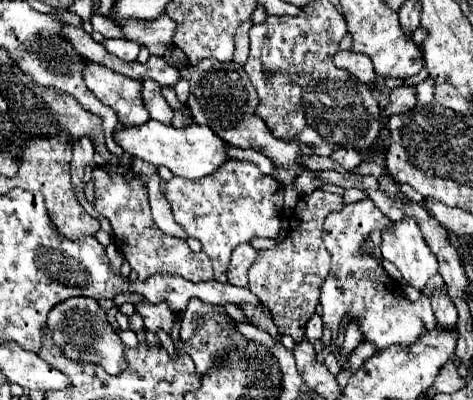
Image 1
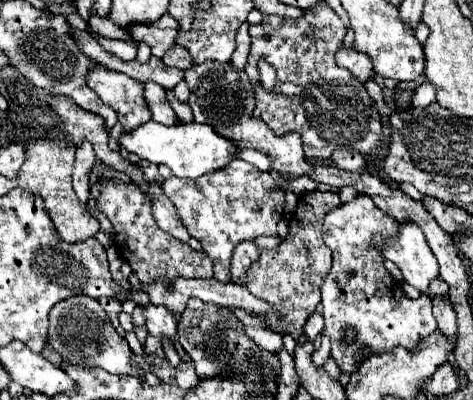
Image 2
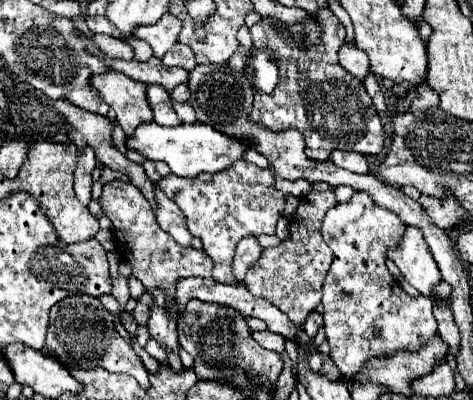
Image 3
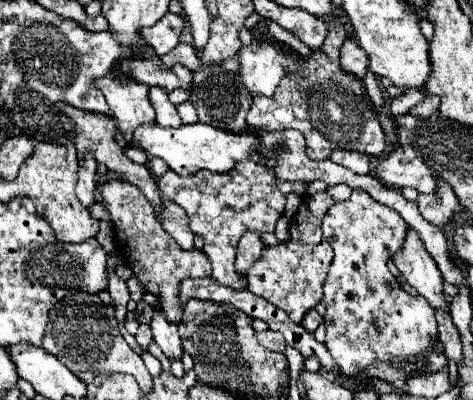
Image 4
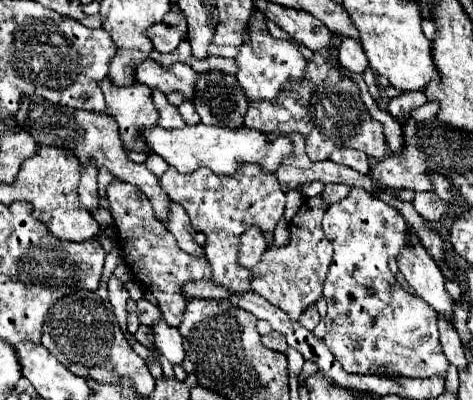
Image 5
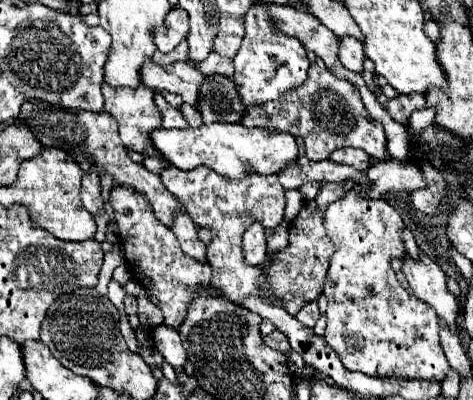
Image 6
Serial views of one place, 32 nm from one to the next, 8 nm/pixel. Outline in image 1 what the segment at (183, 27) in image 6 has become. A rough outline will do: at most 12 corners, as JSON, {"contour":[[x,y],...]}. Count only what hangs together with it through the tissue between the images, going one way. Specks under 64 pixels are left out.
{"contour":[[164,14],[154,22],[120,24],[126,40],[164,56],[176,32]]}

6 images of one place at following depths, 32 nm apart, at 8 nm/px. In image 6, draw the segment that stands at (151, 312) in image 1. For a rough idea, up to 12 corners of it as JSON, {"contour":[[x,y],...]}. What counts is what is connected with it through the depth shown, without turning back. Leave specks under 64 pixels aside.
{"contour":[[154,328],[154,346],[178,372],[186,350],[174,328]]}

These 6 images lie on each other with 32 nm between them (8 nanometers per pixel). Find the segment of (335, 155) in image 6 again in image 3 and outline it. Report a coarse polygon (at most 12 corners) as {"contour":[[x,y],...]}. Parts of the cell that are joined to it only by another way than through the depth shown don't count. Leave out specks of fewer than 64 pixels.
{"contour":[[334,150],[330,160],[356,174],[368,174],[360,152]]}

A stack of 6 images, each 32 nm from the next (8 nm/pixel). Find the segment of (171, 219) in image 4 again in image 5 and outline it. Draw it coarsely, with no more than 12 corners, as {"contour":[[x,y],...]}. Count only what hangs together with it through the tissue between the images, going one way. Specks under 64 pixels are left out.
{"contour":[[172,204],[166,228],[180,248],[204,256],[196,242],[196,230],[182,206]]}

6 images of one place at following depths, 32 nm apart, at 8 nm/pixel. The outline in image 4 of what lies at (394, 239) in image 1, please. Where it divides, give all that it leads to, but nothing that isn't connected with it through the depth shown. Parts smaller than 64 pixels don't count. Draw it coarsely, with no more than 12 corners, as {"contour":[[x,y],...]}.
{"contour":[[410,228],[394,262],[432,308],[450,312],[444,278]]}

